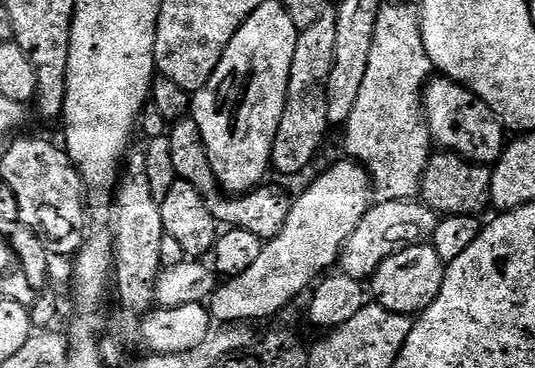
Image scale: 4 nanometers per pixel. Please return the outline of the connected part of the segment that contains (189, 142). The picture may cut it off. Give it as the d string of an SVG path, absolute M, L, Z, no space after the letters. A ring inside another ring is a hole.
M183 119L175 122L172 129L166 133L170 143L171 158L174 161L174 171L179 180L186 183L194 183L198 191L208 200L210 211L217 223L224 227L235 227L254 231L263 242L271 241L279 235L286 221L290 197L280 189L275 189L269 183L261 184L259 187L243 194L229 195L220 188L220 182L216 180L212 164L208 158L208 152L204 149L204 140L198 131L198 123L191 119Z

